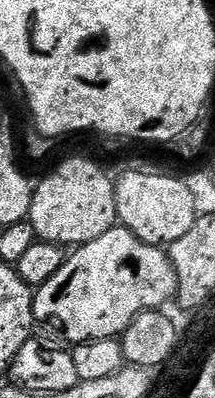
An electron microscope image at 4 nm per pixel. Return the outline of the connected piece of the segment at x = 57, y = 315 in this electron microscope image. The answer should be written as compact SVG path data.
M122 226L111 228L93 242L78 245L75 252L66 257L57 270L45 283L34 289L31 309L36 325L52 332L67 346L84 344L90 340L109 340L127 331L127 328L142 314L162 309L167 299L176 295L175 271L171 266L170 255L162 247L142 244L134 234Z

